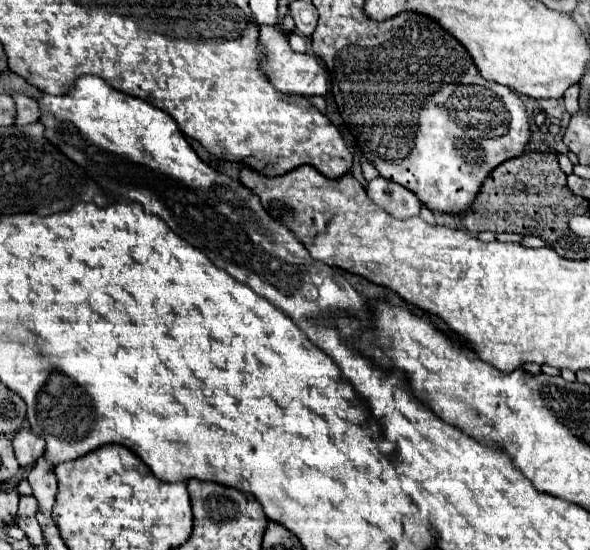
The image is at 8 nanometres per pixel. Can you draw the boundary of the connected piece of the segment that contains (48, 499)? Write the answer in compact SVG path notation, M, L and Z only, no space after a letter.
M41 458L29 472L27 476L29 484L33 486L33 496L39 502L39 508L45 512L51 512L55 504L55 494L57 494L57 478L53 470L47 466L45 458Z

